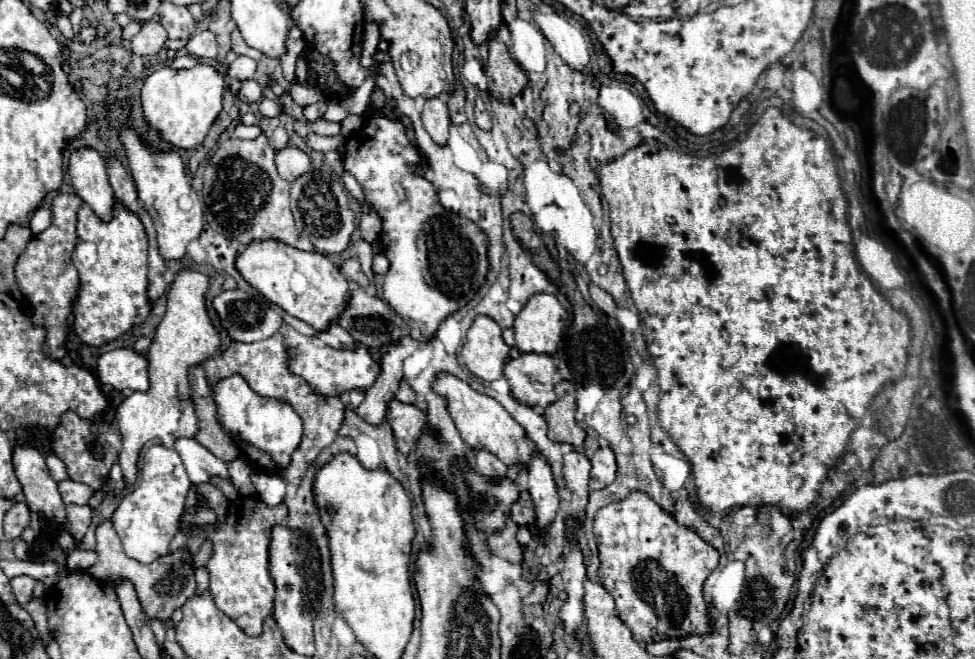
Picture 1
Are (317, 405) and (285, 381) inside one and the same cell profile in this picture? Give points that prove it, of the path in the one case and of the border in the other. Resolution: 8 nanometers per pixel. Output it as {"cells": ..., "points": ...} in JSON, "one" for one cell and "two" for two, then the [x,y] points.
{"cells":"one","points":[[296,399]]}

